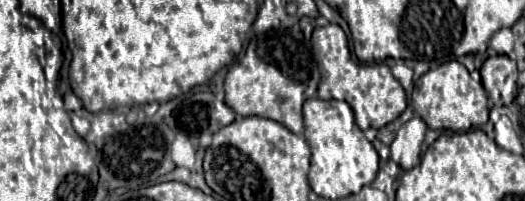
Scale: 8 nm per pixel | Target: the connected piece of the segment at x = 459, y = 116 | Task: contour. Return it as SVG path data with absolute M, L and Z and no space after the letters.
M453 59L439 65L437 69L427 71L415 83L411 105L417 115L431 127L431 129L449 129L449 131L469 131L487 123L489 107L487 94L482 85L480 72L470 73L459 61Z

